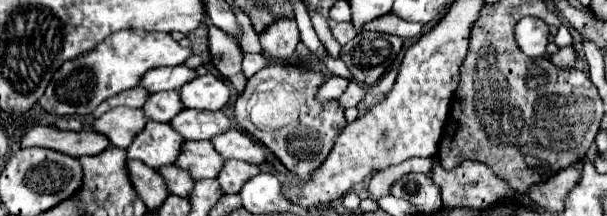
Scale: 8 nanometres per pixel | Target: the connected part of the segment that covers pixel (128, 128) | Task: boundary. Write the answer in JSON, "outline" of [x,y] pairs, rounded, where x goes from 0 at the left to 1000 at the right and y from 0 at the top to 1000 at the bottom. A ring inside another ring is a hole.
{"outline":[[[185,500],[152,565],[152,602],[171,620],[185,676],[211,685],[241,565],[231,500]]]}

